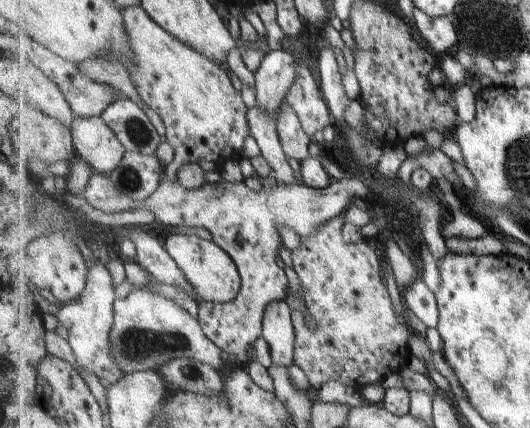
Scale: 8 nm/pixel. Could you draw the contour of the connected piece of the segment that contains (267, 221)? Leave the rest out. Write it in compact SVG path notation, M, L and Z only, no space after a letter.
M97 173L90 178L90 183L86 186L82 197L91 207L114 214L120 214L120 212L126 212L126 210L134 210L135 208L149 208L154 212L155 224L161 224L162 226L198 226L207 229L213 238L213 241L218 244L221 248L224 248L230 257L236 262L236 266L239 270L241 277L241 290L236 300L232 303L225 304L212 304L210 301L202 302L199 305L199 319L200 325L203 326L204 332L211 338L222 351L228 353L230 358L237 362L250 363L250 348L253 349L253 344L263 336L263 322L264 316L266 316L266 308L270 302L276 302L276 300L287 300L289 294L289 284L285 270L278 266L276 257L278 250L284 248L282 238L279 232L279 226L286 226L290 230L294 231L301 238L308 238L312 236L314 232L320 232L324 228L326 222L330 222L336 216L343 215L343 213L351 205L350 202L354 198L366 200L367 202L370 196L380 196L384 202L394 206L396 209L405 209L409 211L412 216L417 217L419 226L423 238L426 241L428 247L436 260L436 264L440 266L440 262L444 262L448 254L448 248L446 248L445 238L441 233L440 220L442 220L442 203L438 202L434 198L434 194L429 193L428 190L420 191L412 185L404 185L404 183L396 178L393 181L376 177L376 181L372 186L368 186L366 182L358 180L358 178L342 179L341 181L332 180L331 184L324 189L314 189L308 187L305 184L276 184L274 188L268 188L263 186L258 192L250 190L246 184L243 183L230 183L228 181L220 180L215 184L204 184L202 188L198 190L185 189L179 182L170 182L164 178L160 188L156 190L154 196L146 198L142 204L136 202L136 200L126 199L123 194L119 194L116 190L115 185L111 182L111 178L108 174Z

